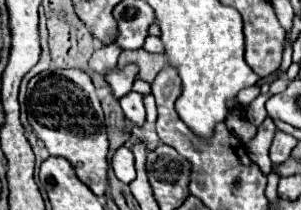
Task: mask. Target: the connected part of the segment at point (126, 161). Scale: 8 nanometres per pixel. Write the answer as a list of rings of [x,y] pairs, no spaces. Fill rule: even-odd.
[[[118,147],[114,157],[112,157],[112,169],[116,173],[116,177],[124,183],[130,183],[136,177],[134,171],[134,157],[132,151],[128,147]]]

